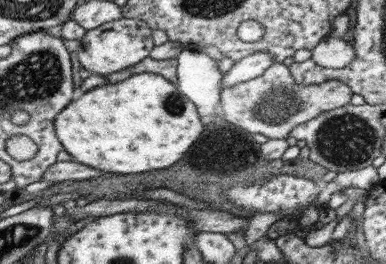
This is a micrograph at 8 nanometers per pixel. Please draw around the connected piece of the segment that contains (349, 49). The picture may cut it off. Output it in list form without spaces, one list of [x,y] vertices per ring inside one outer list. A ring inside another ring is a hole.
[[[326,36],[311,50],[311,61],[322,68],[344,68],[352,62],[353,46],[341,38]]]

